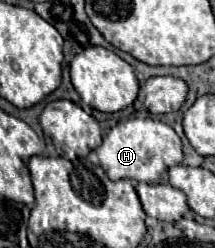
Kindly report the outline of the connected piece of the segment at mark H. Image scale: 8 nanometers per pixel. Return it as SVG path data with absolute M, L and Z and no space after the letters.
M133 118L127 122L119 122L103 138L103 144L97 148L97 154L101 160L101 168L111 180L129 178L147 184L159 184L163 180L163 174L171 166L181 164L183 160L181 140L175 130L169 124L153 118Z

